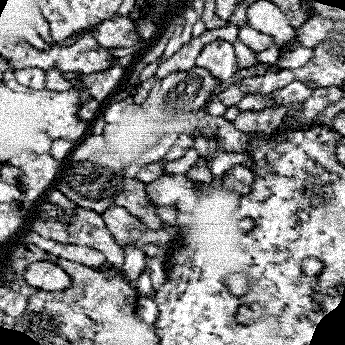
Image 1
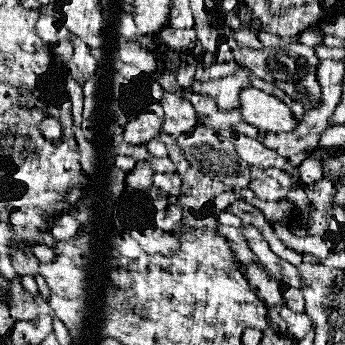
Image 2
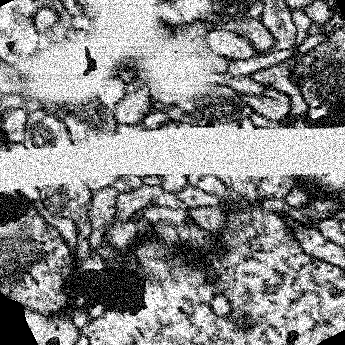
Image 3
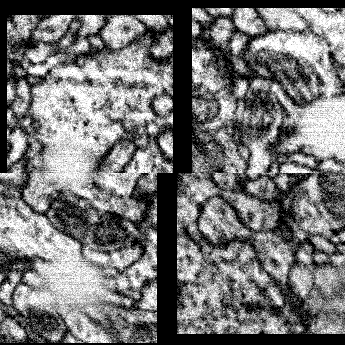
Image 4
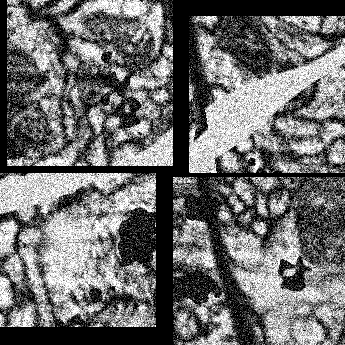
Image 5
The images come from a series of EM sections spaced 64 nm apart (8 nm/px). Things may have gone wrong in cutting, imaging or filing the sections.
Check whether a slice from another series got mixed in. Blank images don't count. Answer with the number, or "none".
none

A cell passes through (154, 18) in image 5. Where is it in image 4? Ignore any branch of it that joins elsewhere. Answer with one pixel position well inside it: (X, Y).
(299, 66)

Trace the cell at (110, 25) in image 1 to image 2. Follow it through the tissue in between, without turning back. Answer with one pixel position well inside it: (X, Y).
(247, 39)

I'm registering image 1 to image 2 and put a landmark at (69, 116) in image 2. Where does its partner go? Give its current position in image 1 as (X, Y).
(41, 254)

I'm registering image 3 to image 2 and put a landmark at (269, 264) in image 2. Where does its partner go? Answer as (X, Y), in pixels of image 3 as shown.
(322, 230)

